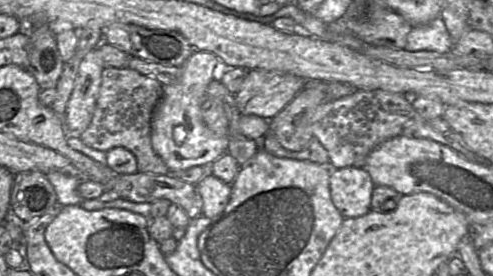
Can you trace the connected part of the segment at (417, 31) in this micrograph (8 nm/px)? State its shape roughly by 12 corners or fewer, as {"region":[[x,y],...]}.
{"region":[[441,16],[414,26],[404,50],[447,54],[453,40]]}

